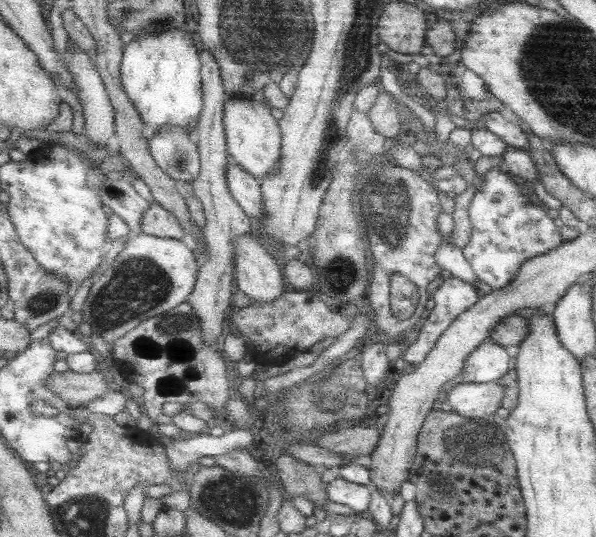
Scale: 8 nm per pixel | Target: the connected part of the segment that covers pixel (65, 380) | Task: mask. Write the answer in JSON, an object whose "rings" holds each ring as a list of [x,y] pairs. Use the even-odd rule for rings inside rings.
{"rings":[[[101,369],[93,373],[55,373],[47,381],[47,389],[51,389],[55,395],[59,395],[69,407],[79,409],[87,407],[89,401],[105,397],[109,393],[109,383]]]}

